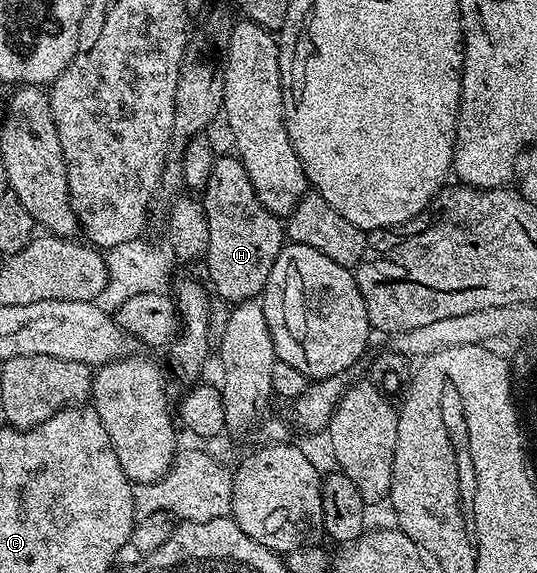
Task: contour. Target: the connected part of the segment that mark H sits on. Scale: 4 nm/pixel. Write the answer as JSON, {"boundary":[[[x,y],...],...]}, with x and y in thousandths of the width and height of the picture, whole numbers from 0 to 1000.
{"boundary":[[[410,269],[406,276],[402,276],[400,286],[397,288],[397,304],[389,307],[385,325],[376,335],[374,353],[382,365],[382,379],[389,386],[389,435],[382,447],[382,461],[385,459],[385,480],[393,485],[393,494],[400,499],[402,511],[408,513],[412,520],[425,522],[425,531],[430,532],[480,524],[484,517],[488,517],[493,490],[501,490],[501,476],[508,469],[508,455],[516,455],[520,436],[531,428],[531,396],[523,387],[521,377],[501,372],[501,365],[493,365],[493,358],[486,358],[486,351],[464,316],[464,302],[456,295],[456,288],[436,269]]]}

